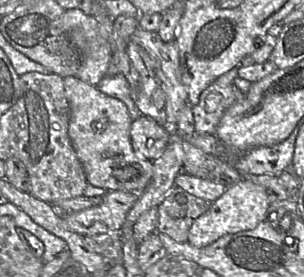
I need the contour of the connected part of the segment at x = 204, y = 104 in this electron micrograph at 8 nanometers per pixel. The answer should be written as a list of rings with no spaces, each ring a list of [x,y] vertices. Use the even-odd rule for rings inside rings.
[[[235,67],[214,80],[200,95],[197,105],[192,106],[194,130],[198,134],[215,134],[216,128],[235,100],[244,96],[235,86],[239,67]]]

